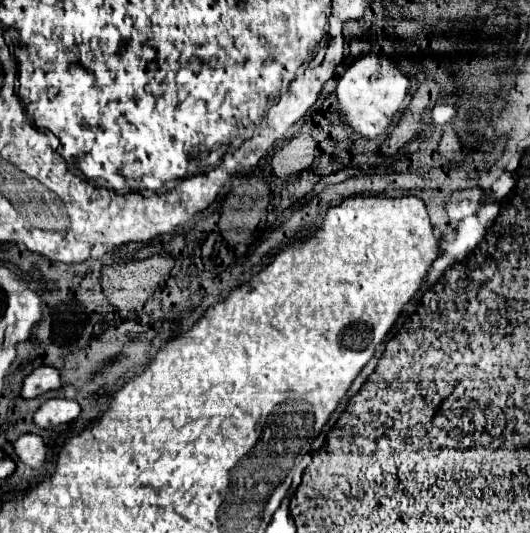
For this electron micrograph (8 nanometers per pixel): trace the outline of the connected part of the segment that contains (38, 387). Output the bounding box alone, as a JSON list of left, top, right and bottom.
[21,366,61,398]

